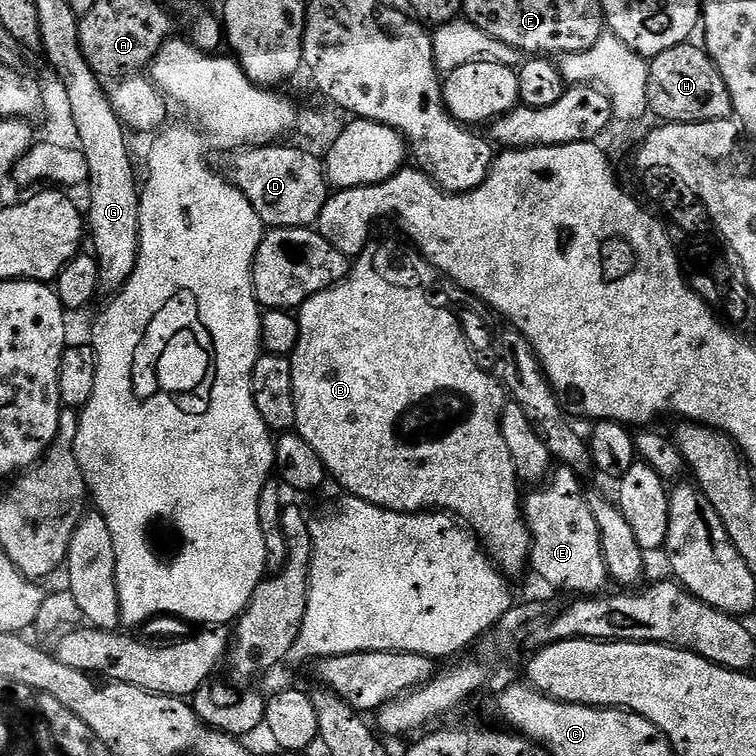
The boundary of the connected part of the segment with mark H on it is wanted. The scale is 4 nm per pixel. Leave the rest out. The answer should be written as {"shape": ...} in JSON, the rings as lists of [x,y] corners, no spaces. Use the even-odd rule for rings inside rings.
{"shape":[[[699,43],[679,44],[651,57],[648,66],[648,110],[655,119],[670,124],[714,122],[733,115],[730,90],[714,66],[707,51]]]}

